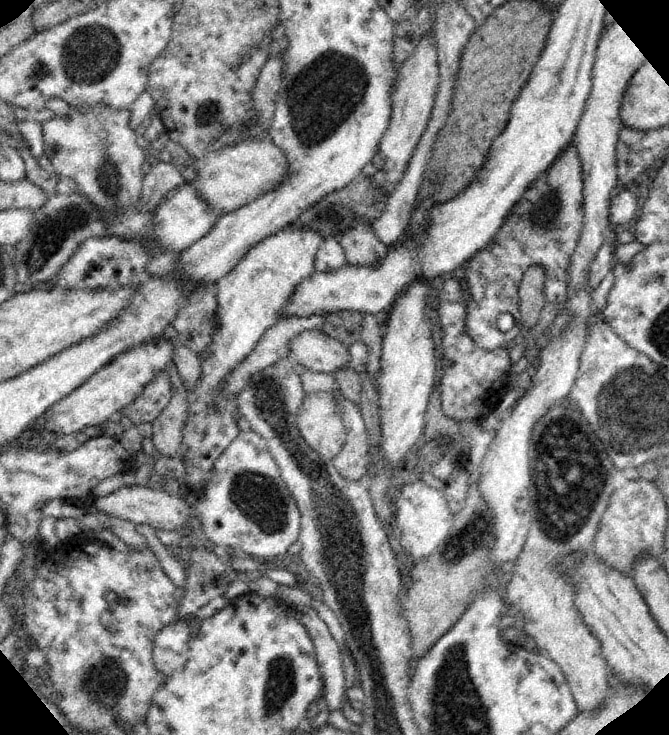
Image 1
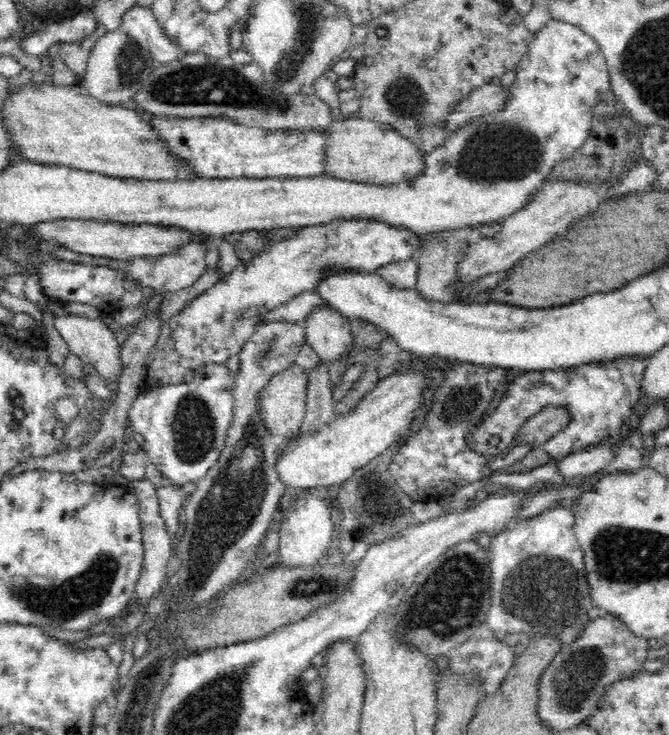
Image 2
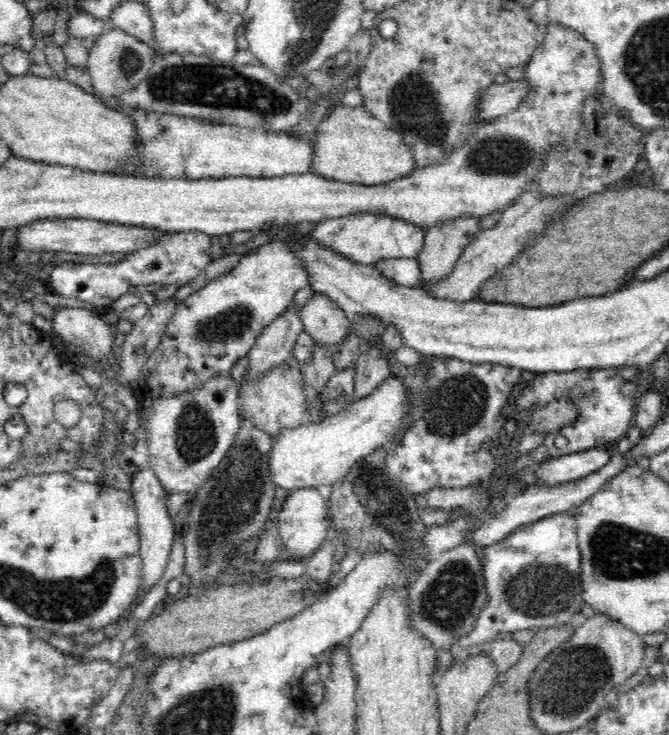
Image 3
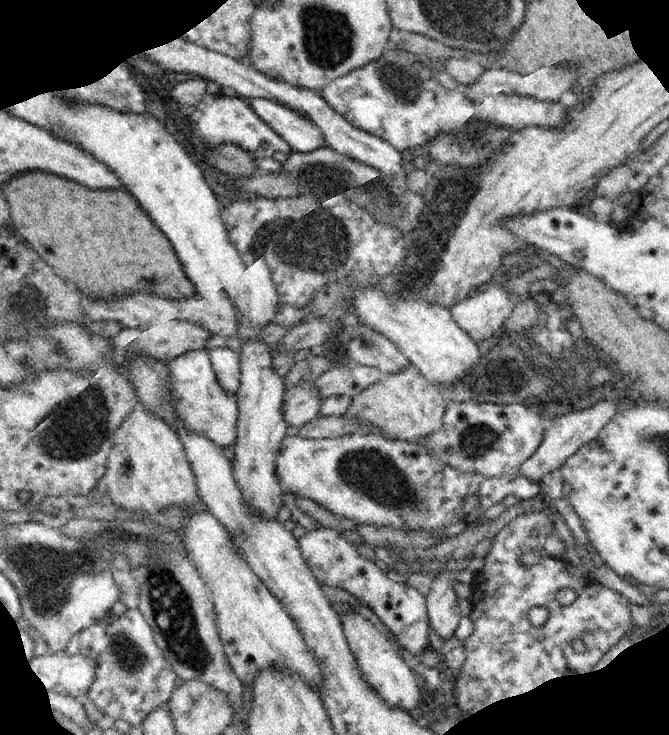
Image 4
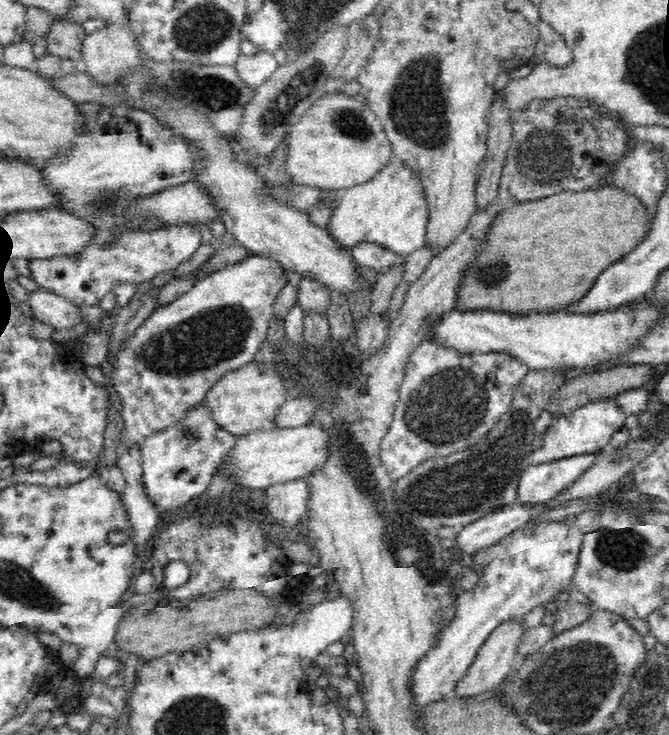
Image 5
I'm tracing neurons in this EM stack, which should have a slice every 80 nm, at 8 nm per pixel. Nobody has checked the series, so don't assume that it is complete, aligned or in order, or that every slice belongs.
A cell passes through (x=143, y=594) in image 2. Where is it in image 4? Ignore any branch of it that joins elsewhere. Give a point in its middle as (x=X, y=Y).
(x=564, y=434)

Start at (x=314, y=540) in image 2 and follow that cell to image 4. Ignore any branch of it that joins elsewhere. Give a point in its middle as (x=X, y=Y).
(x=480, y=315)

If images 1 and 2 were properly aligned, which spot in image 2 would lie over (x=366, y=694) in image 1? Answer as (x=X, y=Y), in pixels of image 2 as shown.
(x=153, y=641)

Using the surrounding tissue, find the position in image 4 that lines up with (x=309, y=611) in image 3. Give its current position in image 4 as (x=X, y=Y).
(x=562, y=251)

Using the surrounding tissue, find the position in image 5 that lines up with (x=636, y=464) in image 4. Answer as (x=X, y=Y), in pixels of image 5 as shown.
(x=81, y=559)

